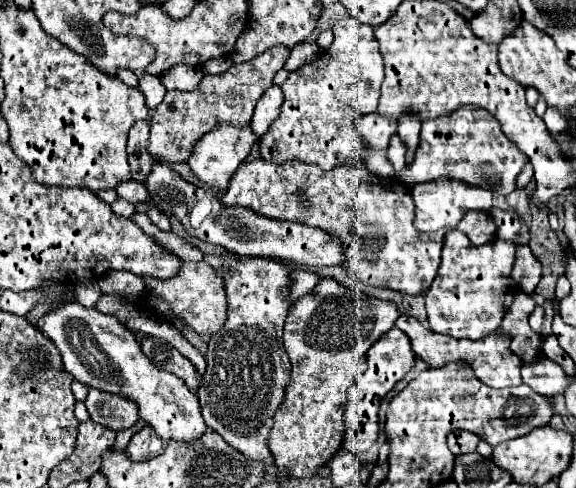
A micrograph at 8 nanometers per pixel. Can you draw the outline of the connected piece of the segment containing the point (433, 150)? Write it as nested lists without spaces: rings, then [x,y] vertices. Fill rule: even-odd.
[[[462,106],[450,116],[434,118],[422,122],[420,144],[414,154],[414,162],[406,166],[404,178],[398,178],[408,188],[418,182],[430,182],[440,176],[458,178],[470,184],[486,186],[490,190],[502,188],[502,194],[510,194],[516,188],[516,176],[528,162],[526,154],[510,142],[494,116],[486,110],[478,110],[474,106]]]

